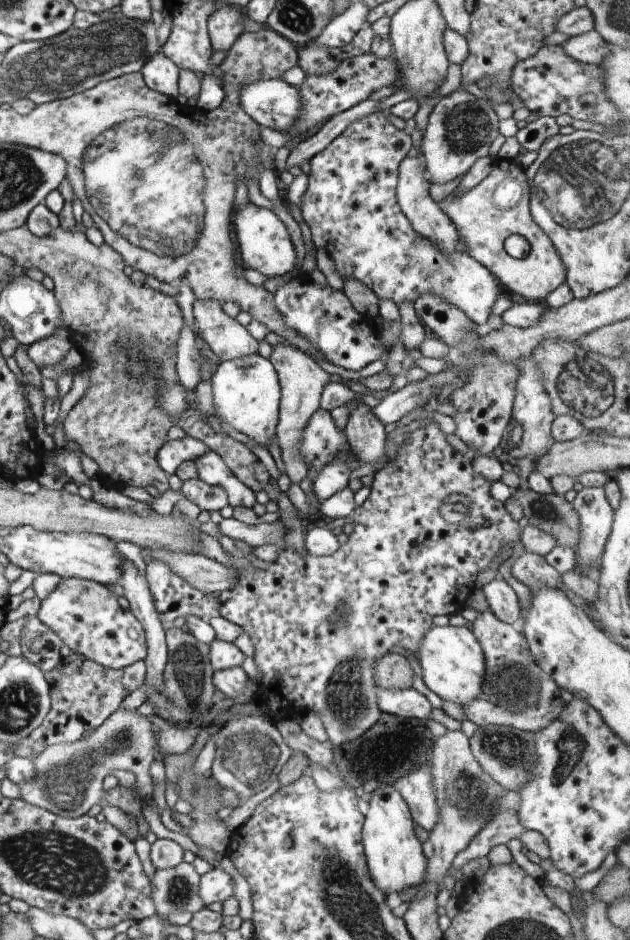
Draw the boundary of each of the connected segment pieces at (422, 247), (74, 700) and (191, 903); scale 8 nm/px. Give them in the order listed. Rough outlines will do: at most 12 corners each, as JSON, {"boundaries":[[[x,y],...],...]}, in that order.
{"boundaries":[[[378,111],[310,160],[302,219],[344,281],[436,294],[476,326],[505,292],[416,234],[412,147]],[[73,653],[44,674],[51,710],[31,740],[73,744],[146,682]],[[193,864],[156,871],[152,900],[164,922],[205,908]]]}

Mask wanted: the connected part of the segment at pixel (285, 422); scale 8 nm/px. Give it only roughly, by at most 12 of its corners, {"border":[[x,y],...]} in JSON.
{"border":[[286,344],[269,360],[280,384],[275,434],[284,474],[307,477],[300,444],[330,376]]}

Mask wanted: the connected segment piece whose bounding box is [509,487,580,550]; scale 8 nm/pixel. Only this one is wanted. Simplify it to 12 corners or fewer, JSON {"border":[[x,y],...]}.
{"border":[[519,487],[518,501],[528,524],[576,549],[578,514],[556,494]]}

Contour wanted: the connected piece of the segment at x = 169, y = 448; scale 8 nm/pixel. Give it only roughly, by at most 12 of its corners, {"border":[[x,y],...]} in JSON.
{"border":[[188,435],[167,442],[156,460],[174,475],[185,461],[194,461],[209,448]]}

